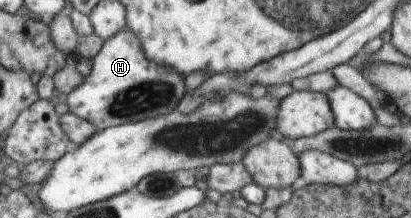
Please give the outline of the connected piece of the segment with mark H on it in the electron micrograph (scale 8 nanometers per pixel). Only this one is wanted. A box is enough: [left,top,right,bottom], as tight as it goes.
[65,28,183,131]

